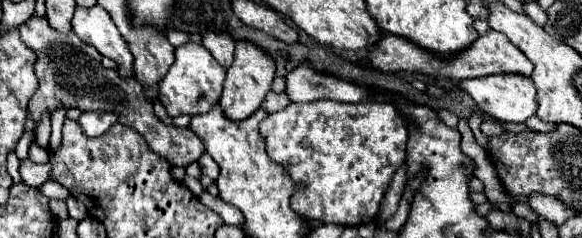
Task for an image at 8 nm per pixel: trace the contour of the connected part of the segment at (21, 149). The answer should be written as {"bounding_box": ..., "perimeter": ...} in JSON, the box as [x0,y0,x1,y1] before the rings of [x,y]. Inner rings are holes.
{"bounding_box":[16,131,34,159],"perimeter":[[[26,131],[24,135],[22,135],[22,139],[18,141],[18,145],[16,145],[16,155],[18,155],[18,159],[26,159],[28,157],[28,147],[30,147],[30,141],[32,141],[32,137],[34,137],[34,131]]]}

